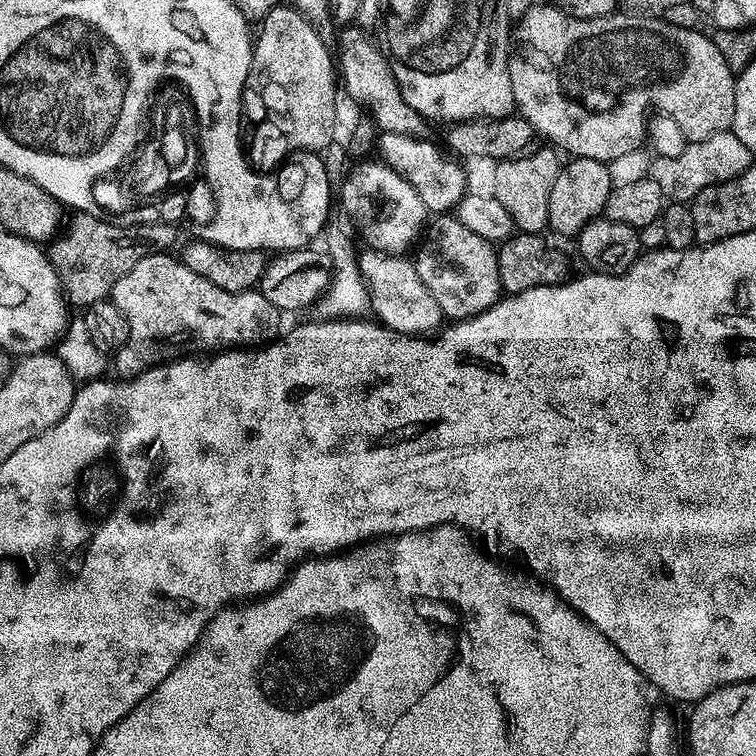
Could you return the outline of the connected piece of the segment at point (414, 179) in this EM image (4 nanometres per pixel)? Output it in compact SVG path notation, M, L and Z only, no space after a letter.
M379 133L378 152L383 162L393 168L417 191L429 213L448 214L460 203L469 191L468 180L464 172L455 164L455 159L447 160L428 140L418 139L415 135L406 133Z

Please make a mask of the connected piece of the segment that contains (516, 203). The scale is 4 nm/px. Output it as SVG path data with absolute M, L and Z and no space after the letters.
M552 146L543 147L533 147L519 156L499 161L495 165L496 173L492 176L491 195L502 204L513 219L515 227L524 234L540 234L548 228L550 190L562 167L557 149Z

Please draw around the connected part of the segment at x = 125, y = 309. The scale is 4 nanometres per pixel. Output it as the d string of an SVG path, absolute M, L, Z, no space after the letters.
M161 254L158 256L151 256L150 258L142 258L142 262L138 262L138 266L134 266L134 270L130 270L126 274L122 274L122 278L118 278L118 282L112 288L110 297L112 303L118 306L118 310L122 310L122 314L128 323L128 337L126 342L120 348L117 348L114 353L116 359L115 375L120 378L131 378L140 376L148 368L155 368L158 364L171 362L177 359L178 352L176 352L176 344L185 344L188 348L212 348L208 350L235 350L241 346L263 346L275 339L281 331L280 319L282 313L280 309L273 306L258 290L251 292L227 292L226 290L218 290L218 286L214 286L214 282L206 282L206 278L202 278L198 274L194 274L194 270L190 270L184 265L183 259L172 257L172 254Z

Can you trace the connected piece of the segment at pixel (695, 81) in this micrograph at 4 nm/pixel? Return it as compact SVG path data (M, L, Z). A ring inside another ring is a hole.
M537 3L528 13L525 14L520 27L520 45L516 48L516 57L509 59L506 64L506 70L510 74L510 86L516 99L515 107L519 115L528 121L528 125L537 133L545 136L549 145L555 146L561 153L569 152L569 157L575 158L594 158L605 162L620 160L623 156L628 156L640 143L646 140L649 135L650 119L648 120L648 111L653 108L660 112L661 117L671 117L677 126L684 131L689 141L709 140L716 132L726 132L732 127L734 118L734 90L736 89L736 76L722 58L721 51L718 50L712 41L711 35L703 36L700 32L691 32L688 28L679 28L676 24L667 24L668 20L664 18L647 19L633 14L613 14L606 18L590 18L589 20L579 20L570 18L559 6L552 8L548 4Z

